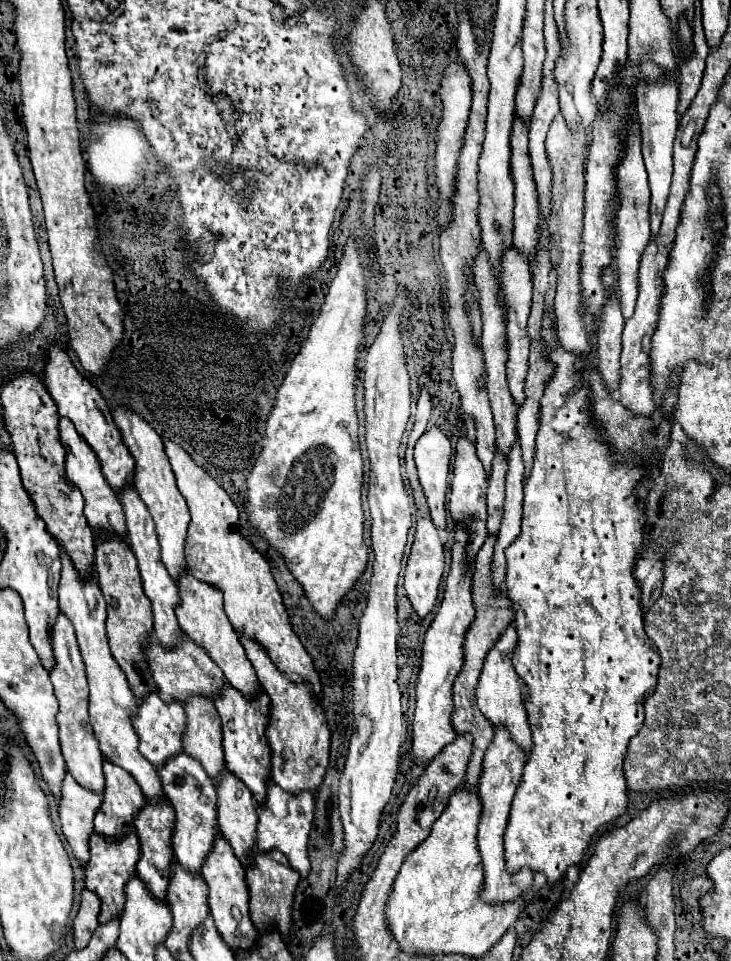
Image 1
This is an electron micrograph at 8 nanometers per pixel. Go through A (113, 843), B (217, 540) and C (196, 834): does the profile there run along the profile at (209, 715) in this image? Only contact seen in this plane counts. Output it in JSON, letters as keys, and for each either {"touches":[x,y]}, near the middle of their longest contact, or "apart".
{"A":"apart","B":"apart","C":{"touches":[199,763]}}

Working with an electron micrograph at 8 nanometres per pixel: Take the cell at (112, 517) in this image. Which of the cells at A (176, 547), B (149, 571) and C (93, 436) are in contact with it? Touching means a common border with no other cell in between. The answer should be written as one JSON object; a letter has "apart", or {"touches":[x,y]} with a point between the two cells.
{"A":"apart","B":{"touches":[123,513]},"C":{"touches":[93,451]}}

